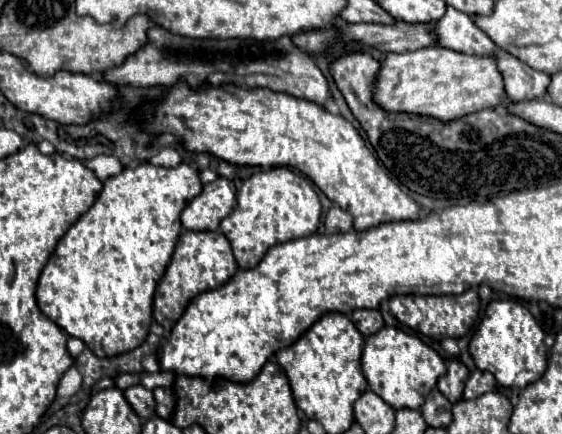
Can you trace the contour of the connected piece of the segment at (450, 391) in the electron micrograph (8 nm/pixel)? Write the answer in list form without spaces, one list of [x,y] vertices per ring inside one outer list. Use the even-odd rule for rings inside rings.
[[[451,360],[447,366],[447,372],[439,378],[439,390],[451,400],[457,402],[463,394],[463,386],[469,378],[469,370],[461,360]]]

